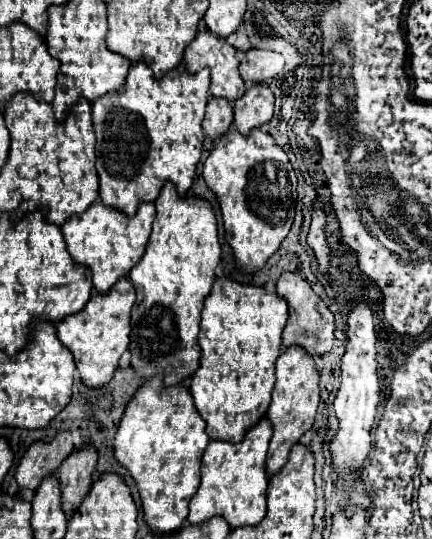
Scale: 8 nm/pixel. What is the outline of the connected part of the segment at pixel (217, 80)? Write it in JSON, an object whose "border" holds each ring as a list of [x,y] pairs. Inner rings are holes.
{"border":[[[202,30],[184,50],[184,64],[188,72],[196,72],[204,66],[212,70],[210,92],[218,98],[234,102],[246,90],[246,84],[238,72],[238,50],[228,44],[226,38],[218,38],[210,30]]]}

